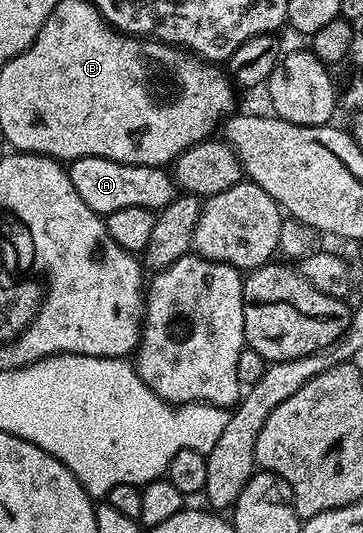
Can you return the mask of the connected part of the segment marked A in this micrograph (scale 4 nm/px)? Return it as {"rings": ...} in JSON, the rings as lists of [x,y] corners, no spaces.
{"rings":[[[80,157],[67,166],[74,191],[82,195],[82,203],[95,213],[107,215],[122,211],[122,207],[146,207],[159,211],[178,195],[178,186],[169,170],[151,165],[123,165],[101,157]]]}

